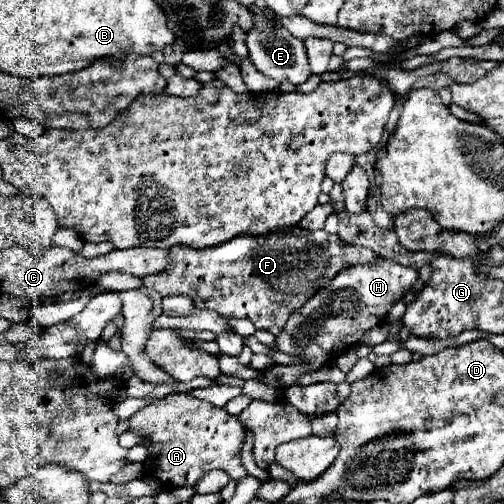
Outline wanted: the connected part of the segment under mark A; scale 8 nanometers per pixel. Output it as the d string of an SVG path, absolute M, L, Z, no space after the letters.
M187 392L167 394L161 400L151 400L143 410L131 416L129 430L141 434L139 444L149 450L145 474L151 476L153 468L153 476L163 484L193 486L205 472L213 468L225 470L233 480L247 474L239 456L245 438L245 428L241 422L235 416L229 416L225 408L197 400Z

